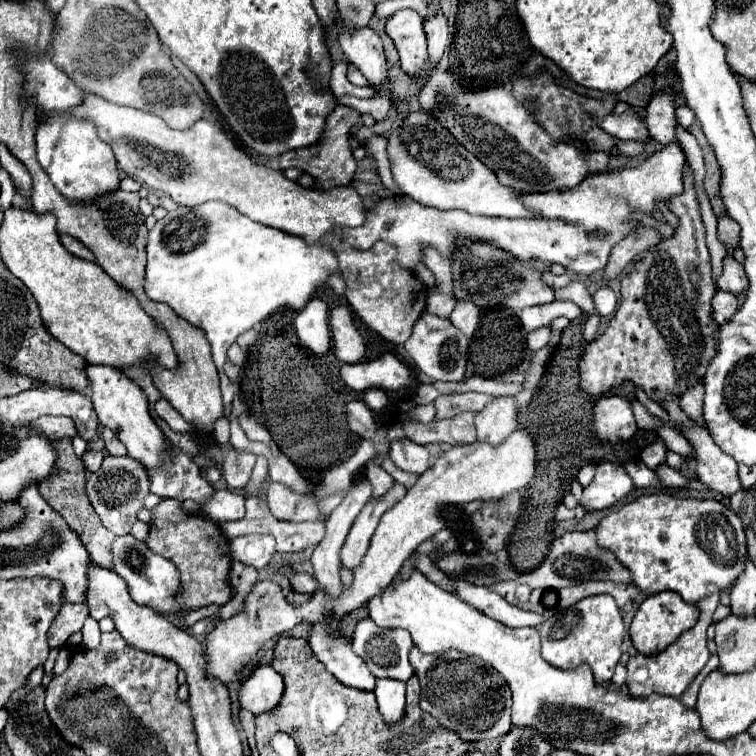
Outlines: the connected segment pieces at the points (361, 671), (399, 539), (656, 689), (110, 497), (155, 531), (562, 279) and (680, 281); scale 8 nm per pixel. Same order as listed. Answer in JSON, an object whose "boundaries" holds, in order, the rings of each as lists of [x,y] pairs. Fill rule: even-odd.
{"boundaries":[[[[315,624],[309,636],[309,646],[325,668],[345,686],[359,690],[375,690],[377,678],[369,672],[367,664],[351,650],[351,644],[339,636],[339,640],[327,640],[321,624]]],[[[515,430],[499,448],[491,448],[489,444],[473,442],[473,444],[465,444],[465,446],[461,444],[461,446],[453,446],[453,448],[445,450],[439,456],[439,460],[415,482],[415,486],[407,490],[405,498],[399,500],[393,508],[389,508],[383,514],[383,518],[381,518],[381,522],[379,522],[379,526],[371,538],[371,546],[367,550],[367,556],[363,558],[363,564],[353,572],[353,576],[355,576],[353,586],[343,588],[343,600],[339,600],[339,612],[349,614],[355,608],[363,606],[371,596],[379,594],[397,576],[399,568],[413,554],[413,550],[423,540],[433,538],[445,526],[445,520],[441,516],[441,508],[445,504],[465,504],[465,502],[473,502],[473,500],[493,500],[493,502],[503,500],[511,492],[525,488],[531,482],[533,474],[535,474],[535,442],[523,430]]],[[[711,594],[701,602],[701,614],[699,620],[693,628],[685,630],[673,644],[669,644],[665,650],[653,654],[653,656],[643,656],[637,654],[627,662],[627,690],[631,698],[645,698],[649,694],[663,694],[663,696],[673,696],[679,698],[689,684],[693,682],[693,678],[701,672],[701,668],[707,664],[709,660],[709,650],[707,650],[707,628],[711,624],[713,612],[719,604],[719,594]],[[639,670],[645,670],[645,676],[639,674]]],[[[107,456],[101,468],[87,476],[87,496],[99,514],[103,526],[113,534],[129,534],[137,512],[143,508],[143,498],[149,494],[149,480],[145,468],[129,456]]],[[[163,498],[151,510],[151,520],[147,522],[147,526],[149,526],[149,536],[145,540],[147,548],[171,560],[179,570],[181,584],[179,584],[177,596],[185,608],[199,610],[209,604],[223,606],[231,600],[229,540],[219,528],[219,524],[215,524],[209,518],[205,520],[199,514],[185,512],[181,500]]],[[[545,272],[545,274],[543,274],[543,280],[547,280],[547,284],[549,284],[553,290],[559,290],[559,288],[567,286],[573,278],[571,278],[569,274],[563,274],[563,276],[553,276],[551,272]]],[[[685,164],[683,168],[683,182],[683,194],[673,196],[667,202],[667,208],[679,220],[673,236],[659,242],[655,248],[651,248],[651,252],[643,254],[643,258],[637,260],[635,266],[627,272],[627,276],[621,280],[621,302],[617,312],[613,314],[603,336],[589,342],[583,354],[583,360],[579,364],[581,388],[593,398],[607,394],[609,388],[625,380],[631,380],[635,386],[643,386],[647,396],[657,402],[663,400],[667,392],[675,392],[675,396],[681,396],[685,388],[705,376],[707,364],[715,356],[713,334],[719,324],[711,316],[711,296],[715,296],[717,288],[711,278],[711,256],[705,244],[705,226],[701,220],[699,200],[693,186],[693,170],[689,164]]]]}

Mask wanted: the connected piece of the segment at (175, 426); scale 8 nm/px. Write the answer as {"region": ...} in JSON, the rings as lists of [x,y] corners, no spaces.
{"region":[[[165,398],[157,400],[155,412],[157,412],[157,416],[163,418],[163,420],[169,424],[169,428],[175,430],[175,432],[191,432],[191,428],[193,428],[191,424],[185,422],[185,418],[183,418],[183,416],[181,416]]]}

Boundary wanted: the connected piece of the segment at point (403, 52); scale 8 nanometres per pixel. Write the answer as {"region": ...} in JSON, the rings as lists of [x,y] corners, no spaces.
{"region":[[[399,10],[387,20],[385,30],[399,50],[401,70],[407,72],[415,82],[421,82],[421,74],[429,62],[423,18],[415,10]]]}

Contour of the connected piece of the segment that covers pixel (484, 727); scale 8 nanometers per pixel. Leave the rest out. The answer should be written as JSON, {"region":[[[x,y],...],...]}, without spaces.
{"region":[[[415,644],[411,648],[409,662],[421,682],[419,706],[433,718],[437,718],[443,728],[455,732],[465,742],[493,740],[509,732],[511,690],[505,678],[495,668],[459,650],[447,650],[443,654],[425,654]]]}

